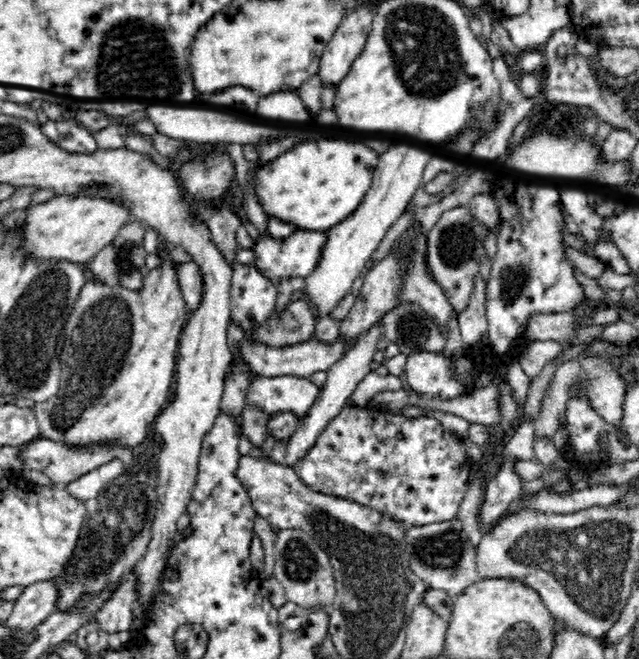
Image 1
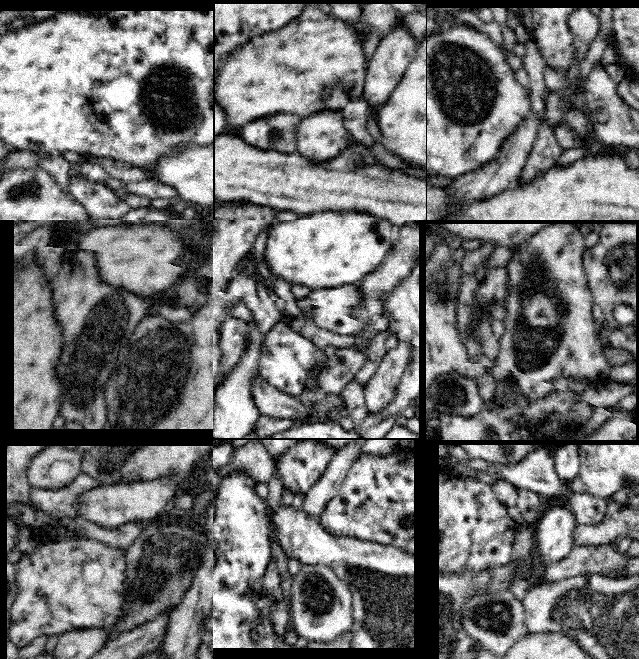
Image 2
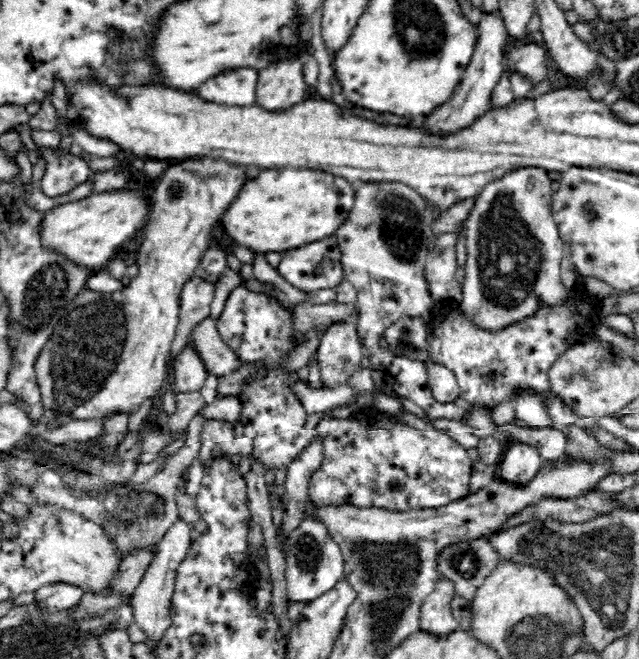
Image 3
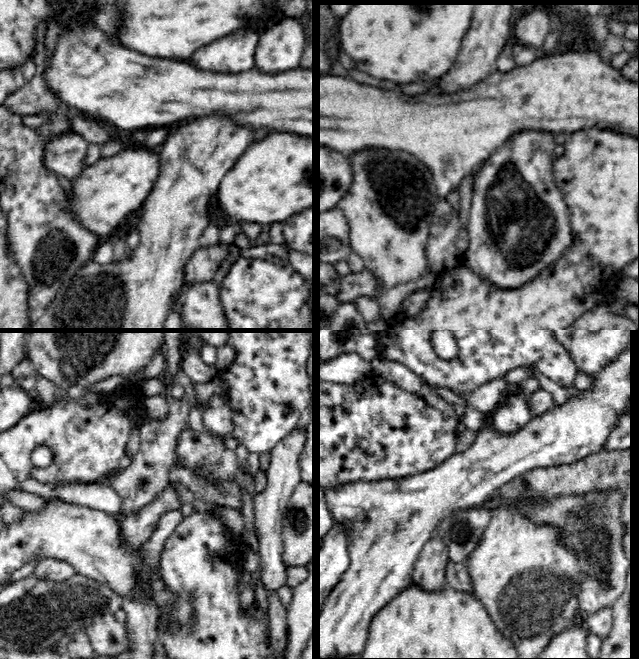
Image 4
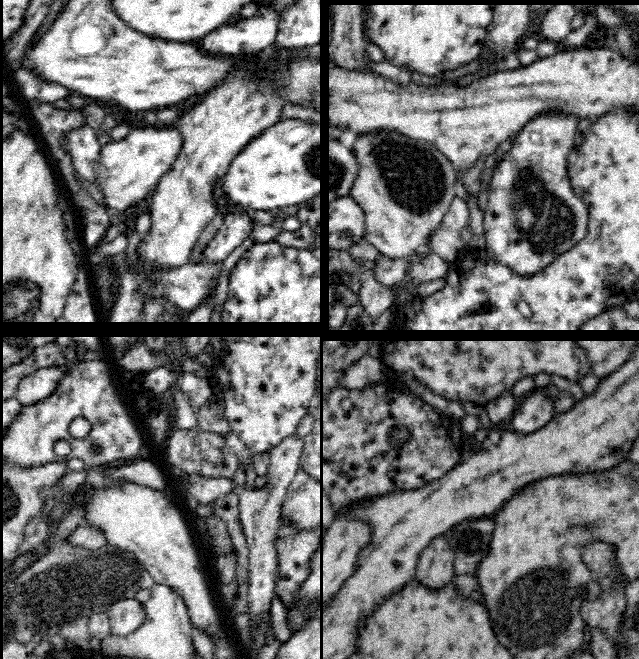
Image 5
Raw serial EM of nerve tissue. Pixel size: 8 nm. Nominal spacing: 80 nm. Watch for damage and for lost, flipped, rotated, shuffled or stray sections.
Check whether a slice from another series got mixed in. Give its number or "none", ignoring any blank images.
none

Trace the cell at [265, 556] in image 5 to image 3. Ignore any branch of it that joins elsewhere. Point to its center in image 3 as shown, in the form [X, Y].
[299, 474]

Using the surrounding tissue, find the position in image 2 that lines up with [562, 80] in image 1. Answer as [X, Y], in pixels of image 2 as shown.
[600, 125]

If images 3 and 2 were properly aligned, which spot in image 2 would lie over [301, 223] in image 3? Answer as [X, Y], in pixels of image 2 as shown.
[332, 262]

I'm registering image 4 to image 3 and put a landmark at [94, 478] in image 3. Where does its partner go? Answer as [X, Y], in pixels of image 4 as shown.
[81, 458]

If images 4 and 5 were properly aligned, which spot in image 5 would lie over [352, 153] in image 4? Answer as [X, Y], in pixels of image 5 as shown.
[368, 144]

